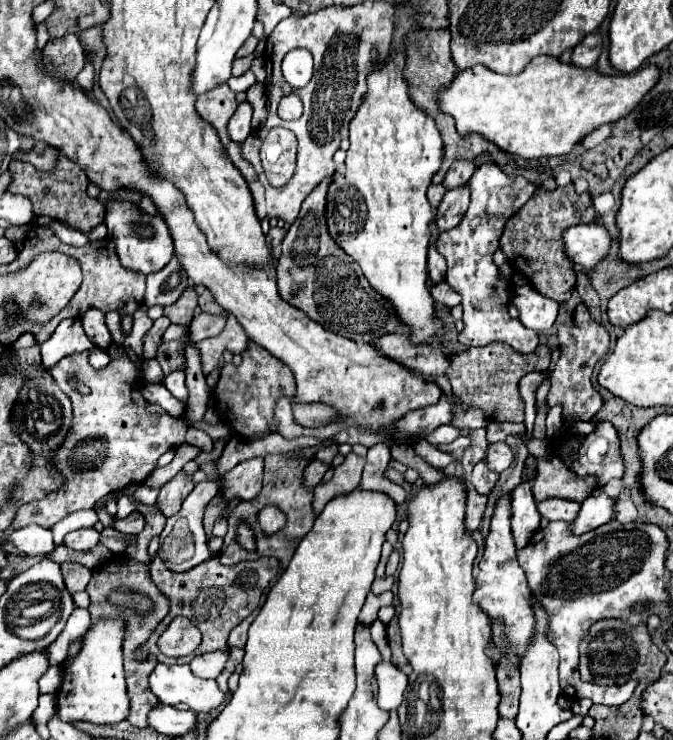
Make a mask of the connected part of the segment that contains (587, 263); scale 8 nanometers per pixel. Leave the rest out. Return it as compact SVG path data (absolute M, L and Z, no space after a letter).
M598 222L566 228L562 242L566 258L584 270L592 270L610 250L610 236Z

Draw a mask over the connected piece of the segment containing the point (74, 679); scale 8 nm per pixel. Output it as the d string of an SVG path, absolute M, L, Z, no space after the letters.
M100 620L90 632L86 632L80 654L64 664L64 680L60 692L56 692L58 716L64 722L86 720L92 724L116 724L128 718L130 700L122 668L122 636L122 620Z

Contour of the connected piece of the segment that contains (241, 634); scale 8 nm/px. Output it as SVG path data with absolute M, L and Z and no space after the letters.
M248 616L244 622L240 622L240 626L236 626L236 630L232 630L228 644L236 646L236 648L244 648L246 646L246 632L248 632L250 624L252 624L252 616Z

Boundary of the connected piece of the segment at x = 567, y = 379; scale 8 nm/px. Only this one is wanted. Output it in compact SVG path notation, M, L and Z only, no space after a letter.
M584 304L576 306L574 310L574 322L558 326L558 340L562 346L562 356L552 372L552 388L548 394L548 406L562 404L564 406L564 416L570 418L580 418L580 420L592 420L592 416L600 410L602 400L598 390L592 386L592 368L596 362L608 352L608 332L600 324L596 324L588 308Z

